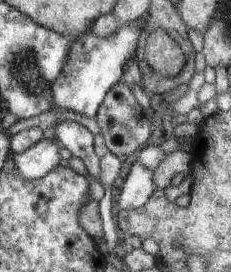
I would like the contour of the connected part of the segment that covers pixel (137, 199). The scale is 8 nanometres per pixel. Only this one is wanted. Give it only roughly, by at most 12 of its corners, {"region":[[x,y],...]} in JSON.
{"region":[[136,161],[115,211],[141,207],[155,188],[152,171]]}

